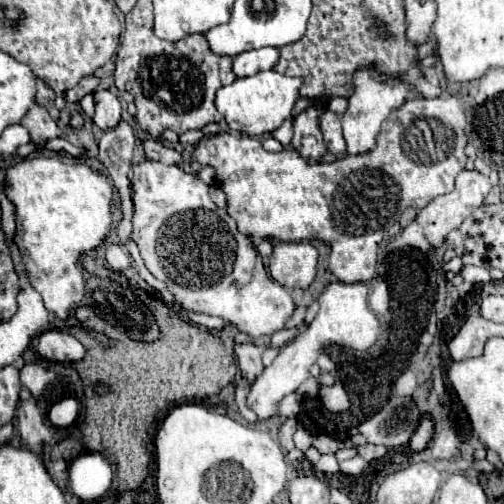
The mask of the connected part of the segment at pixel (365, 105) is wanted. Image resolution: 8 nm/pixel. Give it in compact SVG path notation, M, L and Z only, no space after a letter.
M361 69L353 77L355 93L349 97L349 107L341 117L343 123L343 137L347 141L347 155L365 155L375 149L377 135L381 131L381 123L387 119L391 109L403 105L405 99L413 99L415 95L409 91L409 85L381 75L377 69Z

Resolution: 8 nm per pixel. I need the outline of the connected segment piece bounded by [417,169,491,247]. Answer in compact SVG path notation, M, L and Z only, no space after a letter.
M463 169L459 175L457 175L457 181L455 181L455 189L447 195L441 195L441 197L435 197L427 207L419 209L417 211L417 223L423 227L423 233L427 237L427 241L433 245L433 247L441 247L447 233L451 229L457 229L463 219L467 215L471 215L481 203L483 199L487 197L487 193L491 191L491 183L489 183L489 177L481 175L479 171L467 171Z

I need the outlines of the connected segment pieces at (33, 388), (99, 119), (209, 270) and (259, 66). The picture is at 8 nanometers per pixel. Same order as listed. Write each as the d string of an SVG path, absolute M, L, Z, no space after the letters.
M29 363L21 369L21 383L31 391L33 397L39 397L43 393L43 389L55 381L55 373L35 365L35 363Z
M95 91L95 115L93 115L93 123L107 131L119 125L121 121L121 103L117 99L117 95L113 95L111 91Z
M147 159L147 161L141 161L141 163L133 165L131 187L133 187L133 211L135 211L135 213L133 213L133 241L137 243L137 247L139 247L139 251L141 251L141 257L143 257L143 261L145 261L145 267L147 267L159 281L167 283L169 291L177 297L177 301L179 301L185 309L197 311L197 313L219 315L219 317L223 317L225 321L237 325L239 331L247 333L247 335L253 337L253 339L263 337L263 335L273 335L275 331L283 329L283 323L285 323L285 321L291 317L291 313L295 311L295 303L293 303L293 309L291 309L291 297L289 297L287 289L285 289L283 285L277 285L277 283L267 275L265 265L263 265L263 259L261 259L261 255L257 253L253 241L251 241L247 235L239 233L239 231L237 231L237 223L227 215L227 211L225 211L225 209L219 209L219 207L211 201L211 197L209 197L209 193L207 193L209 187L207 187L205 183L201 183L195 175L185 173L185 171L183 171L181 167L177 167L177 165L165 165L165 163Z
M263 47L263 49L255 49L255 51L245 51L245 53L239 53L235 57L233 73L237 77L249 77L249 75L255 75L259 71L271 69L277 59L279 59L279 51L271 49L271 47Z

